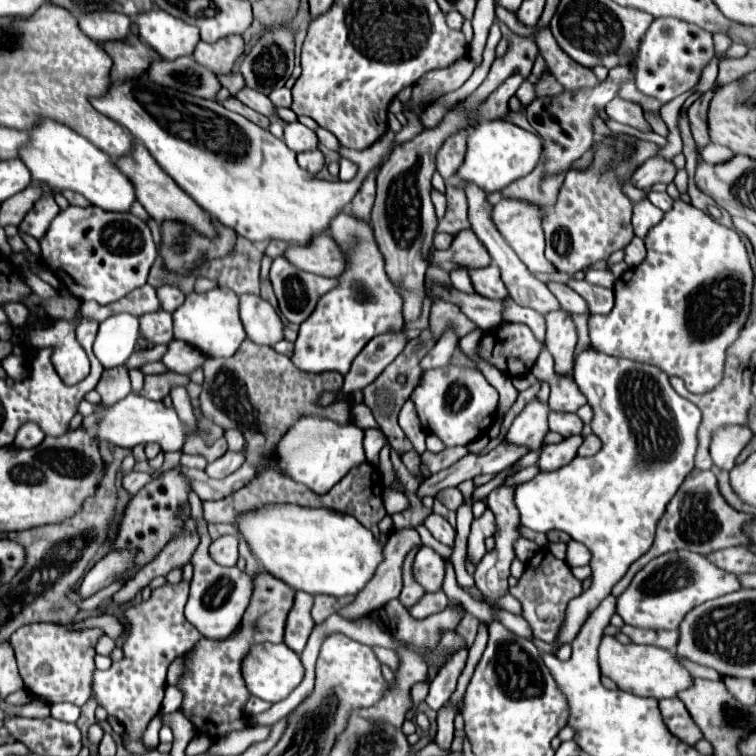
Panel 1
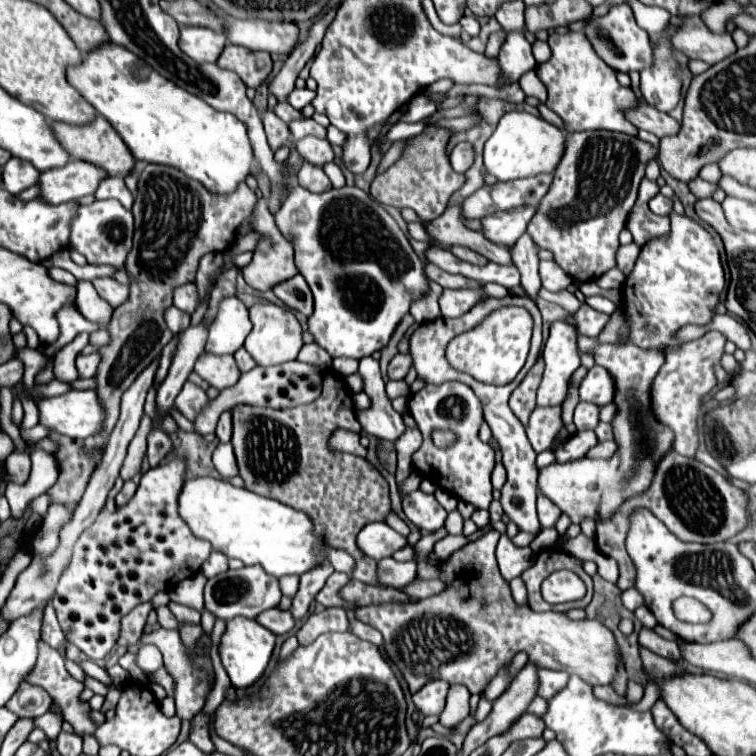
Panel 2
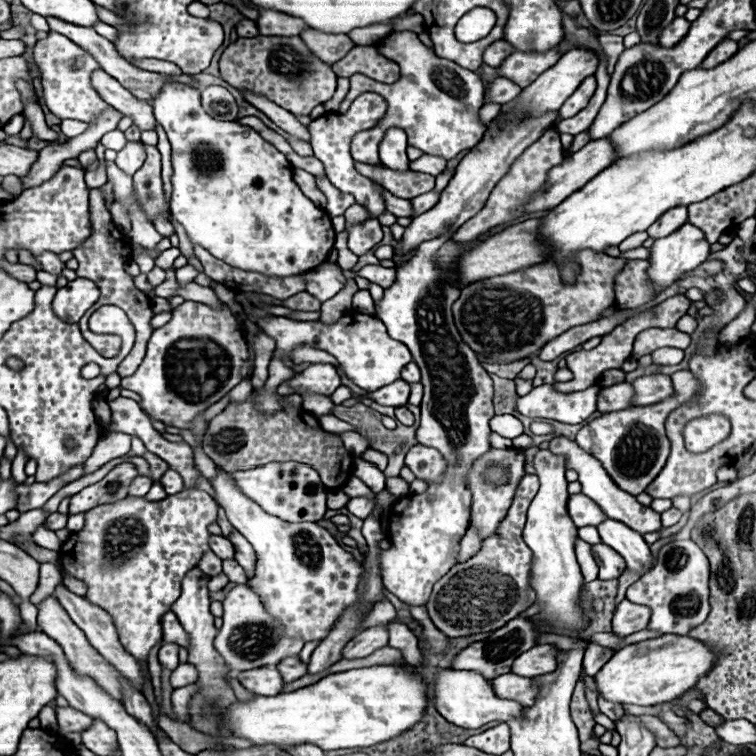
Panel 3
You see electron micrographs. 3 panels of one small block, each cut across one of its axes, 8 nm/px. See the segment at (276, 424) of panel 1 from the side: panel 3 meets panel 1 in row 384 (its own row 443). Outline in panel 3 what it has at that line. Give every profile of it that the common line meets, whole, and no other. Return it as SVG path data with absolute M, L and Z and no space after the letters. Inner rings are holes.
M250 396L240 406L228 406L222 414L214 416L208 432L204 434L202 446L208 458L212 458L216 466L226 472L256 468L268 462L304 462L318 470L324 486L330 490L344 486L352 478L356 460L354 454L342 446L338 436L328 434L320 428L318 418L310 412L292 408L266 418L254 408L254 396Z

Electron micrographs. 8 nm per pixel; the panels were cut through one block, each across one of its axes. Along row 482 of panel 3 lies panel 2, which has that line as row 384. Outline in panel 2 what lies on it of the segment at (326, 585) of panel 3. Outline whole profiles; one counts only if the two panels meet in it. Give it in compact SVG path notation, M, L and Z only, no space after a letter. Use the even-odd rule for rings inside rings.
M204 352L196 360L194 372L198 372L208 384L212 384L218 390L224 390L224 388L236 384L242 376L234 362L234 356L216 356L216 354L208 354L208 352Z

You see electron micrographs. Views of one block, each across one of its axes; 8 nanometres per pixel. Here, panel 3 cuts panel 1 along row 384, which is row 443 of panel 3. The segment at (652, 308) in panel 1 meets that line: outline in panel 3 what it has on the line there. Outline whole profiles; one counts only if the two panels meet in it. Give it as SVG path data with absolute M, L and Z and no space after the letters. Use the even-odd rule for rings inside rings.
M712 414L688 422L688 428L684 428L684 442L688 450L702 452L712 448L716 442L722 442L728 434L730 422L720 414Z

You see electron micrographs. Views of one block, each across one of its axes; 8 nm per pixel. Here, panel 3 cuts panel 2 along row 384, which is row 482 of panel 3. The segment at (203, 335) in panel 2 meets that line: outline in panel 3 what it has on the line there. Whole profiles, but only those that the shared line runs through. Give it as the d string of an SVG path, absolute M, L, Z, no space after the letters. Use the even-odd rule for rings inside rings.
M166 470L164 476L160 478L160 484L164 486L166 494L178 494L184 490L184 482L182 482L180 474L176 474L174 470Z

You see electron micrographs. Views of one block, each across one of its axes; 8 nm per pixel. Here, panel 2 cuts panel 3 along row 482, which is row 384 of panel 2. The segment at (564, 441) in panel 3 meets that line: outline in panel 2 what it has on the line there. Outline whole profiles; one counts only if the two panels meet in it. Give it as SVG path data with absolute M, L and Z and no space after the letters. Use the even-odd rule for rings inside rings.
M594 366L580 384L580 400L592 402L596 406L606 406L614 400L614 380L608 370Z

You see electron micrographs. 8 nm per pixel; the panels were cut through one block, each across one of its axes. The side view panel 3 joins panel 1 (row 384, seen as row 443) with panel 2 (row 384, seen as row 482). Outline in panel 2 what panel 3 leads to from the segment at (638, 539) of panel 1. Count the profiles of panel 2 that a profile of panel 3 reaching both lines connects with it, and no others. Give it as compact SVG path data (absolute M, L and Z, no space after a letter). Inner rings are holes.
M578 336L578 346L580 352L592 352L596 364L604 366L616 380L614 404L618 406L618 414L612 426L620 452L610 460L580 458L574 462L554 462L540 470L540 492L566 512L574 524L580 524L586 516L594 520L608 518L628 496L648 488L652 472L656 470L656 460L672 446L672 432L652 416L650 408L650 384L660 370L660 364L664 364L664 352L636 348L636 344L598 344L596 338L586 336Z

